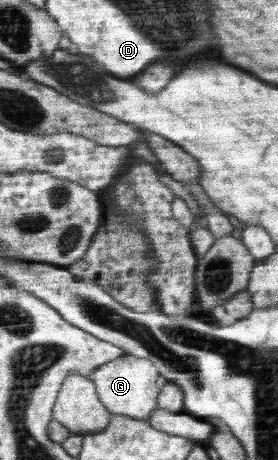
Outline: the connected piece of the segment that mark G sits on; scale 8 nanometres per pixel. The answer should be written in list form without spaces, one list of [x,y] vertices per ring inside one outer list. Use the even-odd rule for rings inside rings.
[[[125,354],[111,362],[98,366],[88,377],[93,381],[100,402],[114,415],[147,421],[151,413],[158,408],[157,398],[160,389],[155,381],[159,371],[149,359]]]

